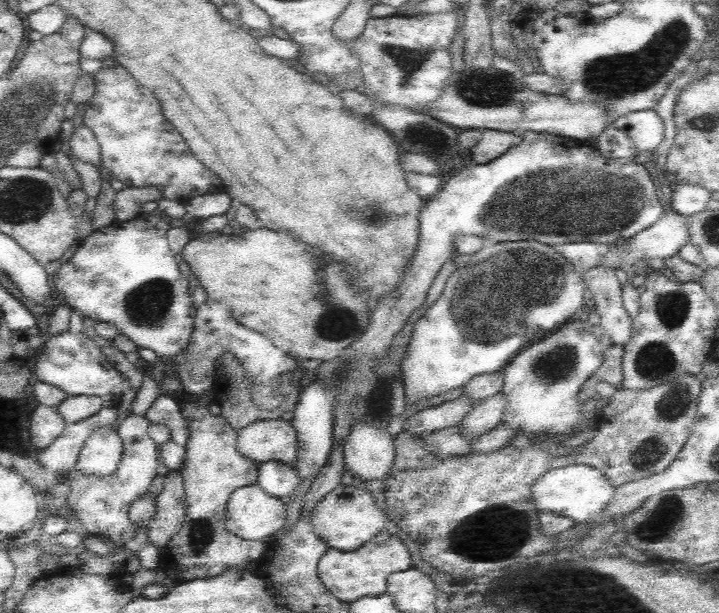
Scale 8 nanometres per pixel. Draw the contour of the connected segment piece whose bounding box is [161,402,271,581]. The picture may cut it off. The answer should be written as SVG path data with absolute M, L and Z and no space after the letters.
M184 402L181 413L189 428L185 457L178 468L183 476L186 516L182 529L162 548L164 568L169 568L176 572L176 576L188 581L220 576L226 570L246 569L266 554L271 542L244 540L232 534L225 527L225 510L234 490L257 483L260 463L244 458L237 452L237 430L221 414L211 414L206 407L194 402Z

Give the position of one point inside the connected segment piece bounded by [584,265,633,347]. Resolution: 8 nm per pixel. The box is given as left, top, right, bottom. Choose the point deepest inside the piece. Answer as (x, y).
(601, 281)

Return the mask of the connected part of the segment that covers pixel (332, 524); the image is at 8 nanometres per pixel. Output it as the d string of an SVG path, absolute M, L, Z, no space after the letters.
M348 480L341 482L334 490L316 503L310 516L310 525L314 534L317 534L329 548L352 552L368 542L380 531L392 529L386 513L376 506L370 492L356 488Z

